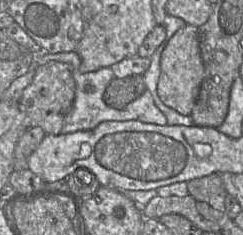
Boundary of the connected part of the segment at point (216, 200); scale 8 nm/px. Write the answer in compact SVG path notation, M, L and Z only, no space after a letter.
M220 174L192 179L187 182L188 193L196 200L209 204L222 215L225 213L225 197L227 192Z

